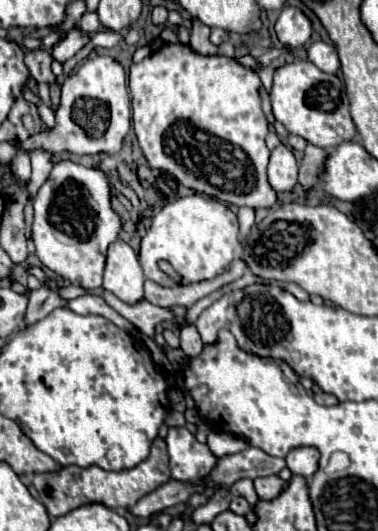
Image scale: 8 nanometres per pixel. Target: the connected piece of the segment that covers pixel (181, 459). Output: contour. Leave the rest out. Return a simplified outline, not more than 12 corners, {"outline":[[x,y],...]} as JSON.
{"outline":[[185,426],[165,442],[173,480],[201,484],[219,460]]}

